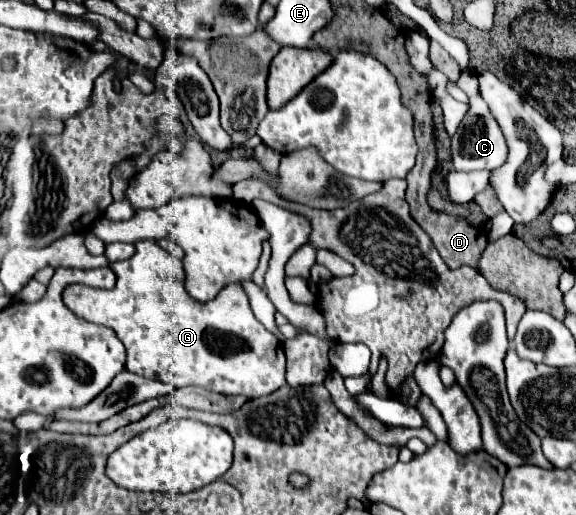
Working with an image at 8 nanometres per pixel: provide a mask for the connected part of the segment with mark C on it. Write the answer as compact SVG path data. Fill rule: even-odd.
M465 72L463 76L463 90L469 96L469 110L459 124L455 136L451 138L451 158L453 158L453 168L461 172L471 172L471 170L495 170L505 164L507 160L507 142L503 132L499 130L497 120L491 116L491 110L487 102L481 98L479 92L479 82L473 72Z

